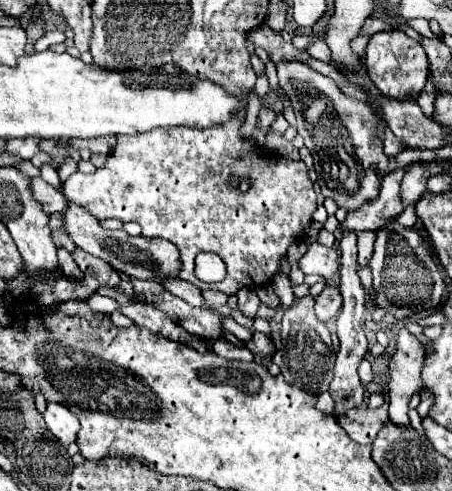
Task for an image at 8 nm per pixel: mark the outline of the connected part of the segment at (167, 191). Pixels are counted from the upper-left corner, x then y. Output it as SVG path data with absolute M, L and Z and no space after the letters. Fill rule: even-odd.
M240 109L228 125L216 125L214 129L154 129L140 135L116 137L114 151L106 157L106 165L94 173L74 173L64 185L64 195L88 209L98 219L118 219L122 223L136 221L142 227L144 237L162 237L174 243L180 251L182 271L180 277L194 283L202 291L216 289L226 295L236 293L242 287L258 287L280 275L280 257L286 255L290 243L302 237L304 227L312 221L312 213L318 207L314 185L308 177L308 169L302 161L292 161L280 155L264 155L264 151L246 139L240 127L246 121L246 109ZM248 175L252 187L248 193L238 193L232 185L232 177ZM198 253L216 253L228 267L226 279L220 283L202 283L194 275L194 259Z

